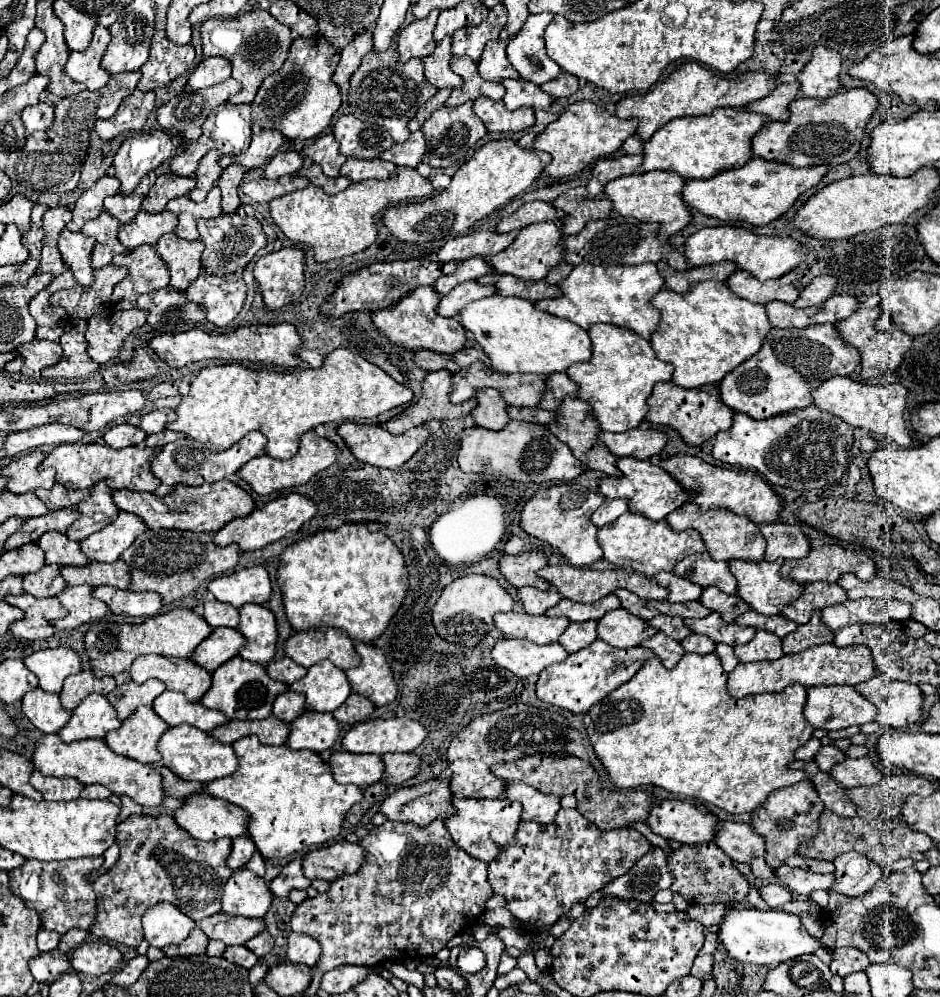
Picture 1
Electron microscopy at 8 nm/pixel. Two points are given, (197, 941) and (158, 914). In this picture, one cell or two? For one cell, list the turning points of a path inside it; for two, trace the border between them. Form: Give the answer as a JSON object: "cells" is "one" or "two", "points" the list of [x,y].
{"cells":"two","points":[[163,950],[163,947],[166,947],[167,945],[179,944],[183,941],[186,941],[187,937],[191,934],[191,931],[197,925]]}

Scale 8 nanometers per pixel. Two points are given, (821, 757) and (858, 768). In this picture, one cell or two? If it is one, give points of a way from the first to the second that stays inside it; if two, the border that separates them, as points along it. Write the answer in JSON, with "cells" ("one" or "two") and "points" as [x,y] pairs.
{"cells":"two","points":[[830,773],[831,769],[833,769],[835,765],[838,765],[840,762],[843,762],[848,757]]}

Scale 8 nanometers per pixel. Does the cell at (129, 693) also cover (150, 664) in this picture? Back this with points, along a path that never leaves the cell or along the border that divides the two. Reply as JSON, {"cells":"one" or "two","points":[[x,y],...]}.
{"cells":"two","points":[[132,680],[135,683],[141,684],[152,678],[159,679],[159,681],[163,681],[167,686],[167,690]]}

